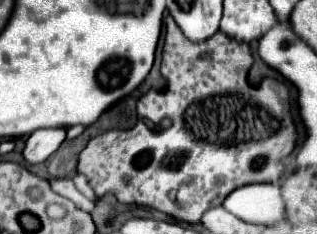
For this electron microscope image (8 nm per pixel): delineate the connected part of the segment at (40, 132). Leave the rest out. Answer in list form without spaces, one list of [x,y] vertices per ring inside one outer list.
[[[37,129],[25,143],[23,157],[27,163],[43,163],[65,141],[65,129]]]

